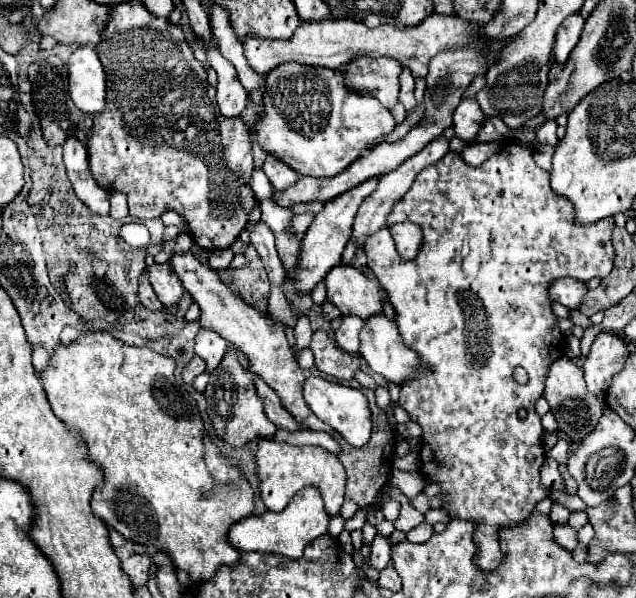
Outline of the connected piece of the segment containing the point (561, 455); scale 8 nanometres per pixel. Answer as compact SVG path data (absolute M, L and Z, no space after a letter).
M559 438L557 444L547 452L547 456L553 458L557 464L567 464L567 458L569 458L569 444L567 444L563 438Z

